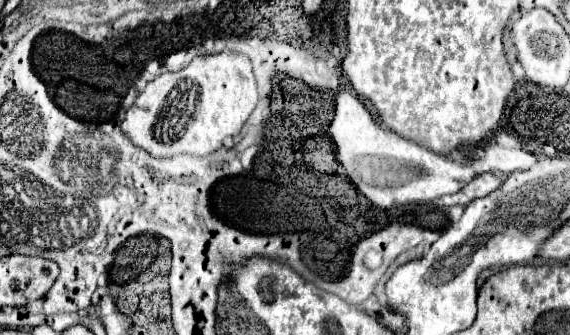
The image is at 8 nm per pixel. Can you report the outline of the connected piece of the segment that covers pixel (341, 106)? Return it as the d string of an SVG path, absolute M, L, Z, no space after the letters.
M343 92L337 96L335 118L329 126L329 134L337 146L337 158L353 184L379 208L391 208L411 202L431 202L445 194L459 192L467 182L485 172L505 172L527 170L535 164L535 156L519 148L503 148L497 142L487 142L483 146L485 156L473 156L471 164L455 162L449 156L435 154L411 140L405 140L379 124L373 122L371 114L357 100L357 96Z

